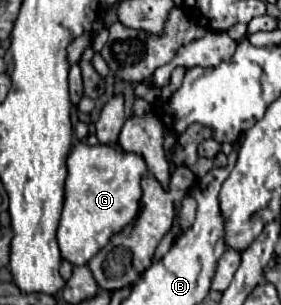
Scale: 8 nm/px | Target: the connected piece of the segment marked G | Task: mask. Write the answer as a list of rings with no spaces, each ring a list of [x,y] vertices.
[[[100,143],[74,145],[66,165],[68,177],[64,189],[64,211],[56,237],[62,257],[78,267],[86,265],[114,233],[120,233],[126,225],[130,225],[130,221],[134,221],[142,199],[142,177],[148,177],[150,171],[142,155]]]

